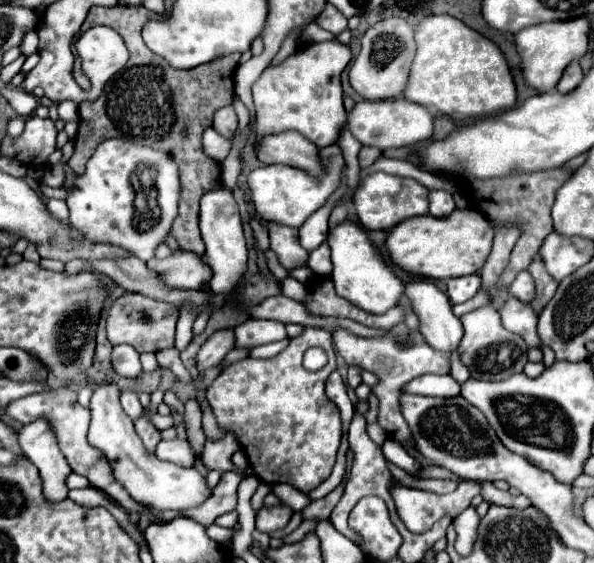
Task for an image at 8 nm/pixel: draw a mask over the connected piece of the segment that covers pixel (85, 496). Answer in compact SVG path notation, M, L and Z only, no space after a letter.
M83 487L83 489L71 489L71 491L69 491L69 499L73 499L73 501L79 503L79 505L85 505L85 507L97 507L97 505L105 507L105 509L117 519L117 523L119 523L135 541L139 541L139 527L129 521L129 515L123 511L123 507L119 507L111 497L107 497L107 493L95 489L95 487Z

